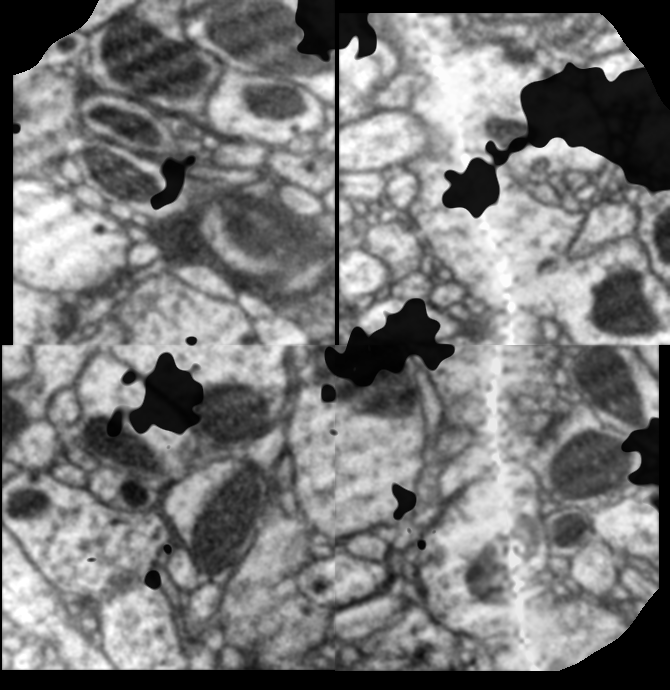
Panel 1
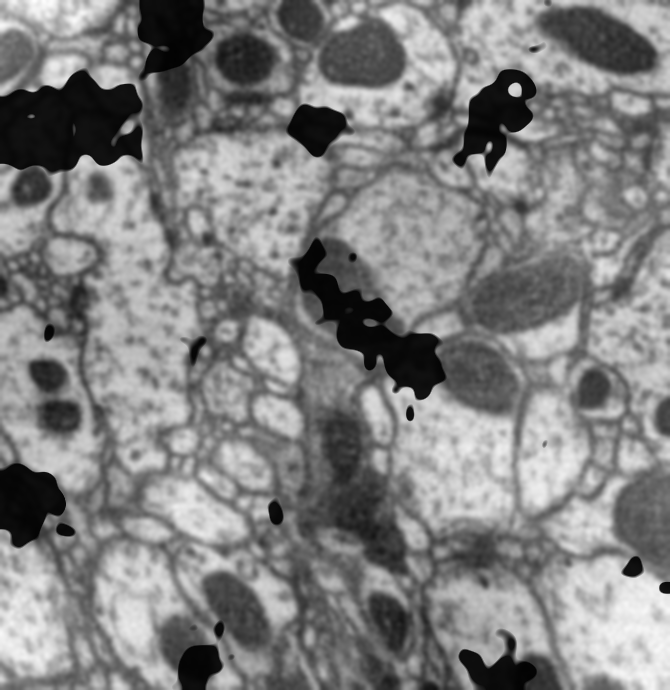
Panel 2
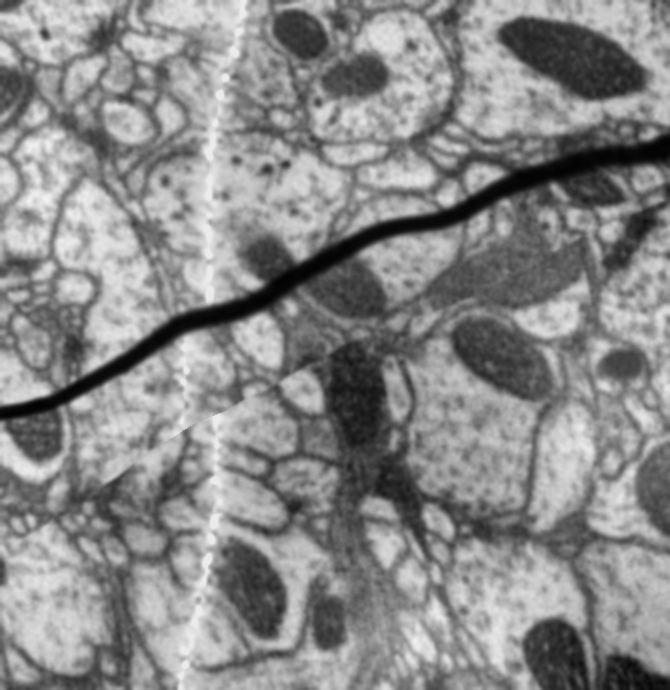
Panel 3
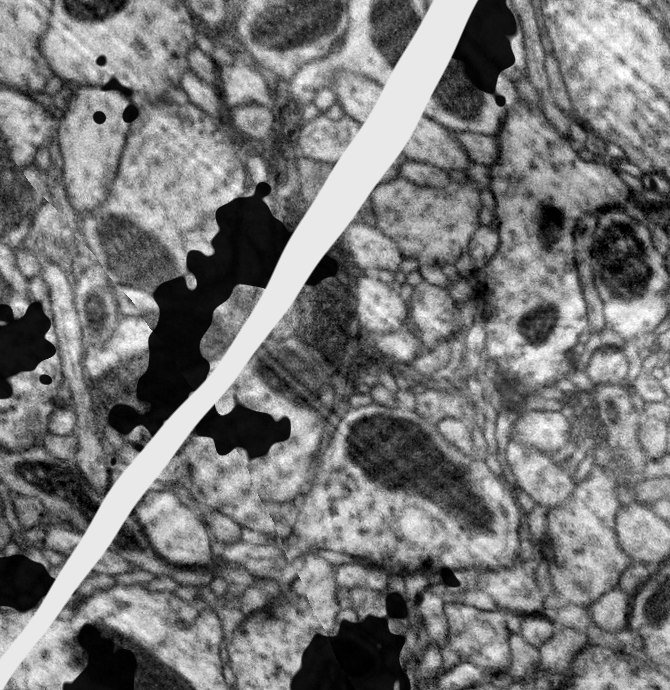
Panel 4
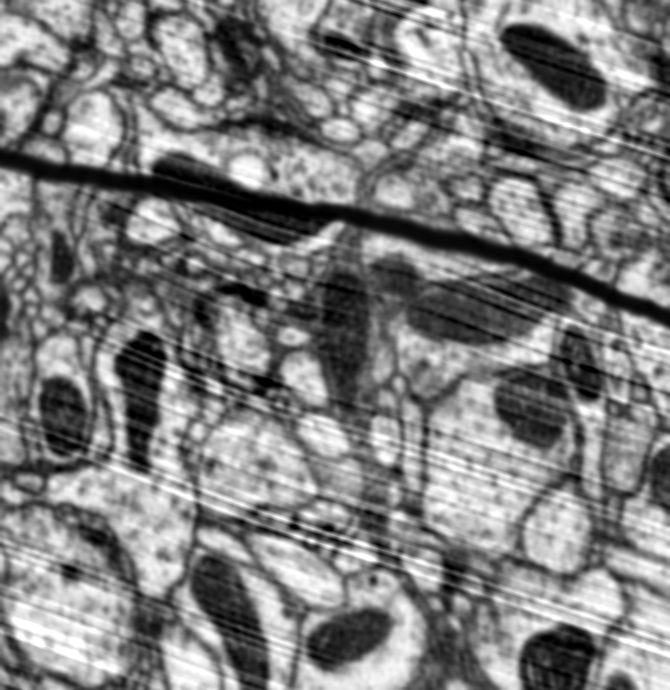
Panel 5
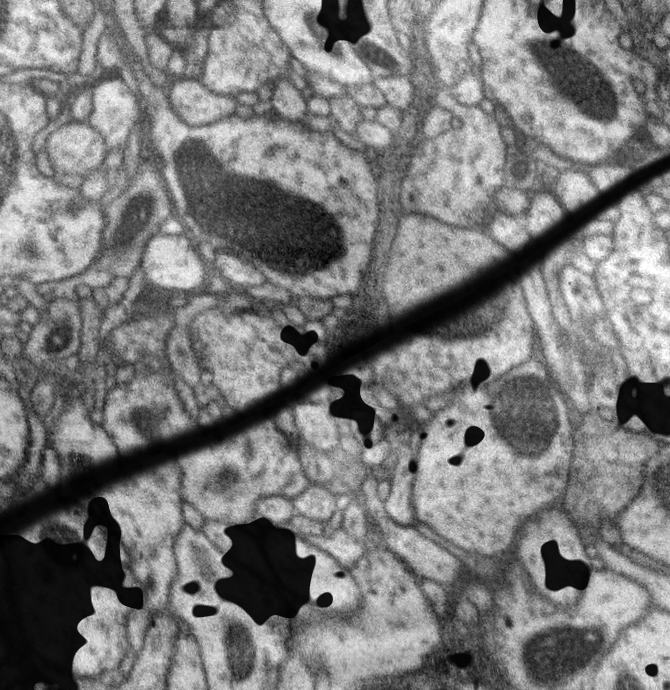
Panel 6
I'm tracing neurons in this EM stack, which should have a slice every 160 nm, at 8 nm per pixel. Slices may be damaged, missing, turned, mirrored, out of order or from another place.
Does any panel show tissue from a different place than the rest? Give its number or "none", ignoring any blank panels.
none

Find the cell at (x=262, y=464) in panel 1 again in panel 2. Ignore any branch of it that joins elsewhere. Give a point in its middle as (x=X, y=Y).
(x=447, y=324)

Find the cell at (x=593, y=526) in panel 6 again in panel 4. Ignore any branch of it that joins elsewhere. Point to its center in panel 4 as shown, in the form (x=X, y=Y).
(x=51, y=231)

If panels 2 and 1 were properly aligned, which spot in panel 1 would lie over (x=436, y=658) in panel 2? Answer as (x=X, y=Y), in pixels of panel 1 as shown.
(x=65, y=191)

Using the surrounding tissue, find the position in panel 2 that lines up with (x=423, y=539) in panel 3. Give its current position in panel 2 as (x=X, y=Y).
(x=410, y=569)

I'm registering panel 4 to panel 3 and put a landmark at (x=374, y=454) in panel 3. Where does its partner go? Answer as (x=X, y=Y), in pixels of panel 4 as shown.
(x=280, y=173)

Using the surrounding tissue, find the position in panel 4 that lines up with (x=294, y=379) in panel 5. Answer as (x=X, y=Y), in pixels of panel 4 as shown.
(x=381, y=293)

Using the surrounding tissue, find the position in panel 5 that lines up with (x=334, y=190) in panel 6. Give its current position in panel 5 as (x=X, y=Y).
(x=317, y=190)

